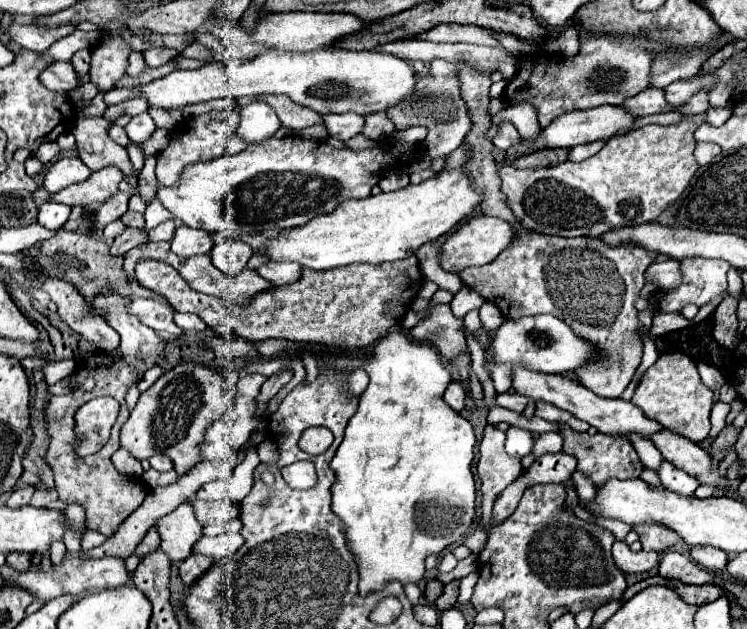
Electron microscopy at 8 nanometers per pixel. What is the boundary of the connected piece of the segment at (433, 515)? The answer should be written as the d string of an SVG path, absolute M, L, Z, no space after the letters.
M393 332L375 346L371 360L363 366L363 370L369 374L371 382L361 396L357 414L349 420L349 424L345 428L345 436L343 436L343 442L337 448L335 458L331 460L331 468L337 474L337 484L333 486L331 510L341 520L341 526L343 526L345 538L347 538L347 546L351 548L351 554L355 556L355 562L359 566L359 594L367 596L375 590L381 590L387 582L393 582L393 580L397 580L401 584L421 582L423 576L425 576L425 558L431 556L431 554L437 556L449 544L461 544L463 538L467 536L467 532L469 532L469 528L475 520L475 498L477 498L477 494L475 494L475 480L473 480L473 474L471 474L475 434L473 434L471 424L465 418L461 418L451 406L447 406L443 402L443 392L451 382L451 374L441 364L437 348L431 342L413 342L407 334Z

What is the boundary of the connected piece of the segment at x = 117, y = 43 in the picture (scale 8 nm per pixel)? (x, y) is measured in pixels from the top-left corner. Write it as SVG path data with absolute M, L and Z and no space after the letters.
M123 38L107 40L95 46L91 52L91 70L89 70L91 82L95 82L101 88L101 92L111 90L117 84L117 80L125 76L129 54L131 50Z

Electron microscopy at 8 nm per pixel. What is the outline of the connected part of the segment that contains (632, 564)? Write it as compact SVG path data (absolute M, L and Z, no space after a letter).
M614 542L611 551L617 568L625 574L649 572L653 566L659 564L659 554L645 550L631 552L631 548L625 542Z

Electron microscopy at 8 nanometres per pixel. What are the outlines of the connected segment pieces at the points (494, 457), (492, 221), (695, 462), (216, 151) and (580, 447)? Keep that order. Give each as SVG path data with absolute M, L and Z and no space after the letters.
M487 424L483 430L483 440L479 444L479 464L477 474L481 478L483 492L483 518L481 524L491 522L493 500L505 490L515 478L523 474L521 458L513 458L505 452L505 432Z
M471 216L465 220L455 232L447 236L447 240L441 244L441 254L439 262L445 272L459 272L469 266L483 266L489 264L491 260L497 258L497 254L507 248L507 244L513 240L513 228L501 220L501 218L491 218L491 216Z
M663 428L655 434L651 434L651 442L655 448L667 458L671 464L679 466L685 472L691 472L691 476L697 476L701 484L715 484L717 488L725 488L727 480L721 480L719 470L711 470L711 458L705 450L701 450L695 442L689 438Z
M213 110L201 116L193 116L183 120L177 128L169 134L169 146L157 154L157 182L163 186L171 186L171 182L179 182L179 174L183 172L183 166L195 164L199 160L211 160L225 154L237 154L247 148L239 136L235 136L239 124L239 112L237 110Z
M563 424L561 428L561 436L565 440L563 444L563 452L571 454L577 458L577 468L587 474L595 486L603 486L603 482L607 478L621 478L621 480L627 480L627 478L637 478L641 474L641 460L635 452L635 448L631 446L629 440L625 438L611 438L611 436L605 436L605 434L581 434L581 432L575 432L571 430L567 424Z

